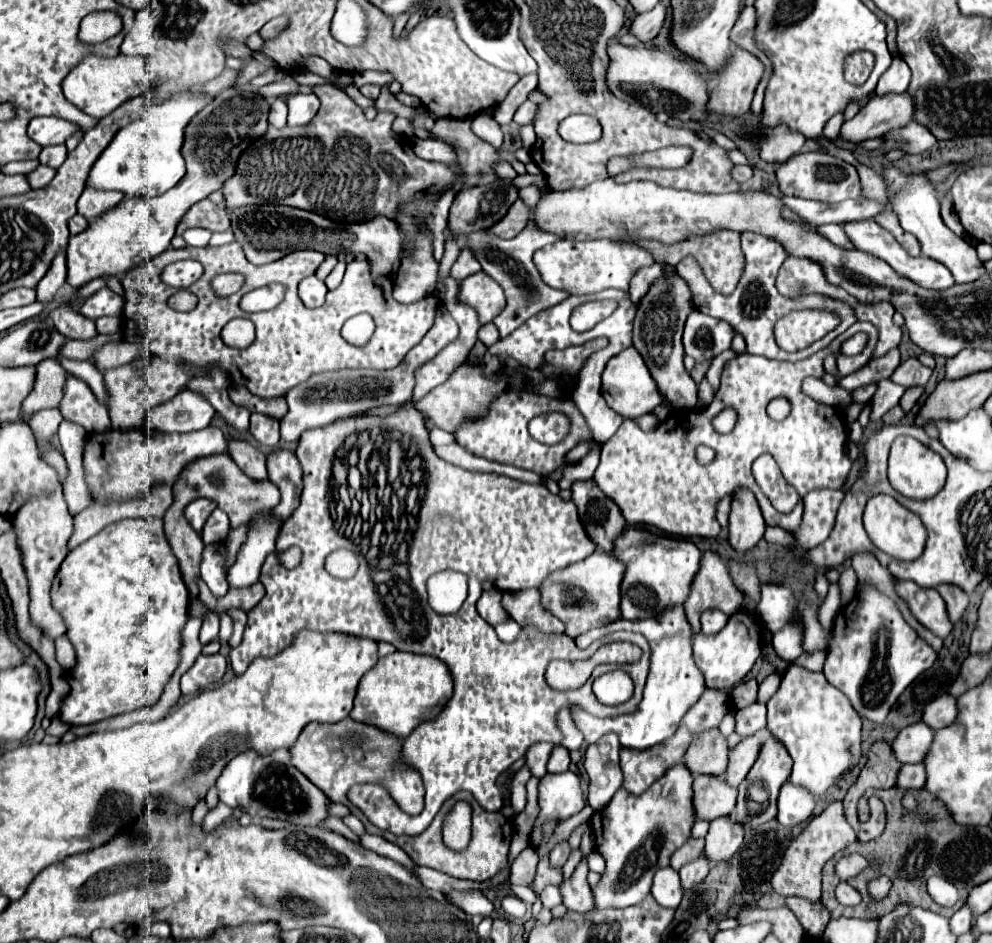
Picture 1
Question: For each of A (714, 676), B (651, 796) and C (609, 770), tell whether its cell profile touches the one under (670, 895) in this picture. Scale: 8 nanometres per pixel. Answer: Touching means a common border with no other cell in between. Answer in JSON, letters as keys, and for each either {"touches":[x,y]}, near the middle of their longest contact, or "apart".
{"A":"apart","B":{"touches":[654,876]},"C":"apart"}

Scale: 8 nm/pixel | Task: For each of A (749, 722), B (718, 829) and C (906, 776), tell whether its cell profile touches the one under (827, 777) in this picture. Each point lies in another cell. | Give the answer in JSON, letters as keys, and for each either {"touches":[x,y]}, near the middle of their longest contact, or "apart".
{"A":{"touches":[766,717]},"B":"apart","C":"apart"}

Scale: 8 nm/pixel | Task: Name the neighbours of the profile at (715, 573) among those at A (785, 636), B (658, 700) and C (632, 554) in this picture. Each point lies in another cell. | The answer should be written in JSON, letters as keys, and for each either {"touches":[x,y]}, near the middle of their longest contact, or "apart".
{"A":"apart","B":{"touches":[687,620]},"C":{"touches":[694,579]}}

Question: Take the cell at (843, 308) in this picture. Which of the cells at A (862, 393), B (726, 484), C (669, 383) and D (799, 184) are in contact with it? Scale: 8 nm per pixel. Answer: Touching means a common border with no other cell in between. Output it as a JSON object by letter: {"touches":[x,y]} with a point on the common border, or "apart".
{"A":"apart","B":{"touches":[813,353]},"C":{"touches":[688,287]},"D":"apart"}

